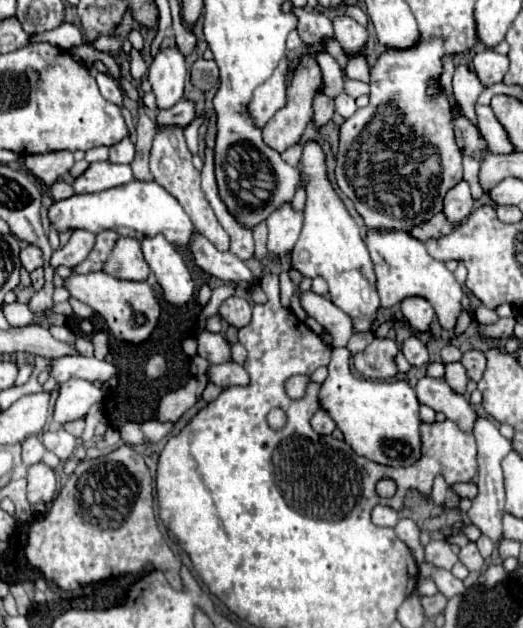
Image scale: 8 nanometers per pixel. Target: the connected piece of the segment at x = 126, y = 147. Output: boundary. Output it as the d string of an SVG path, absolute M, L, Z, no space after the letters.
M123 138L119 144L111 146L111 156L109 160L115 164L131 164L135 156L135 146L129 138Z

